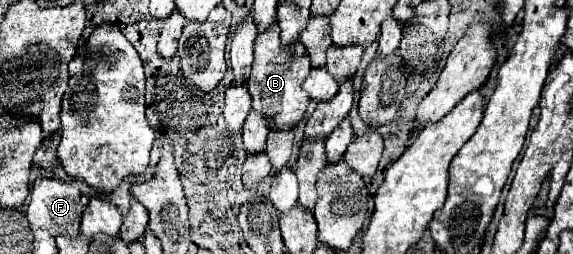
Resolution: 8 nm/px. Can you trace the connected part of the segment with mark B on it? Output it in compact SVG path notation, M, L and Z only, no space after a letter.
M271 25L267 33L259 33L255 41L255 61L251 69L251 77L247 81L247 89L253 99L253 111L261 113L269 123L269 129L275 131L291 131L305 115L309 97L303 93L301 83L307 79L311 65L307 61L307 51L301 41L295 45L283 47L279 43L279 27Z

